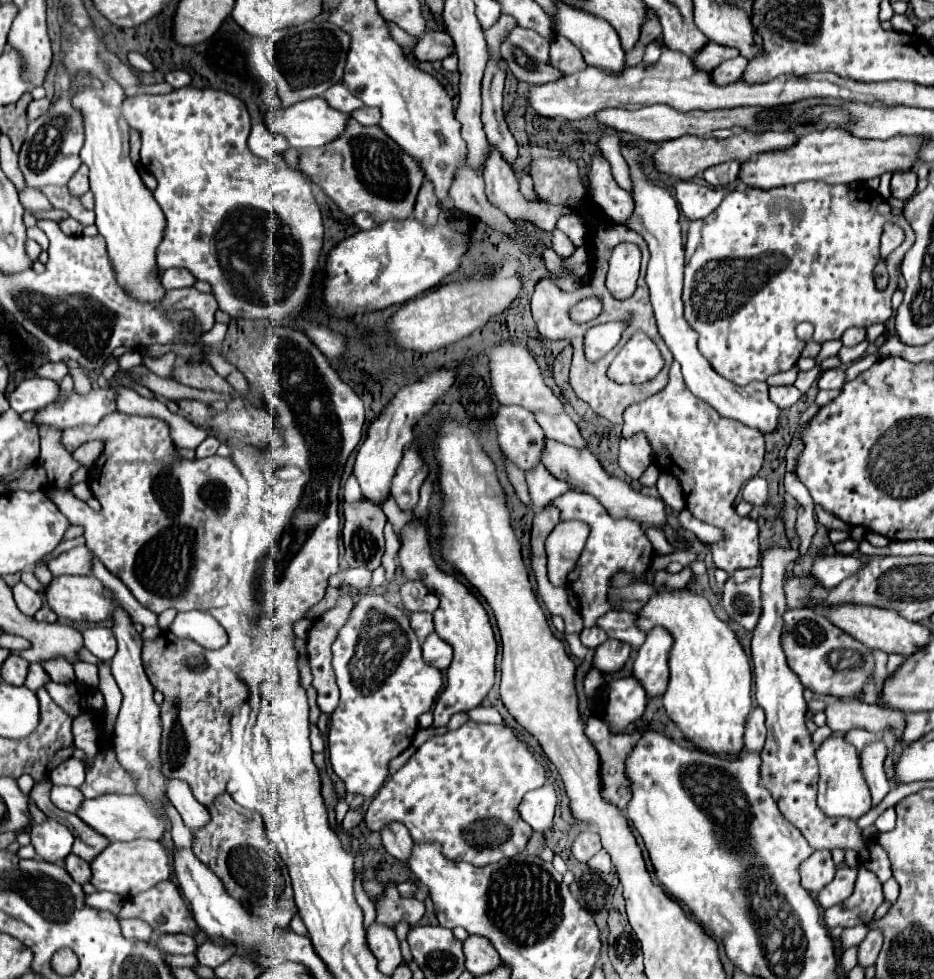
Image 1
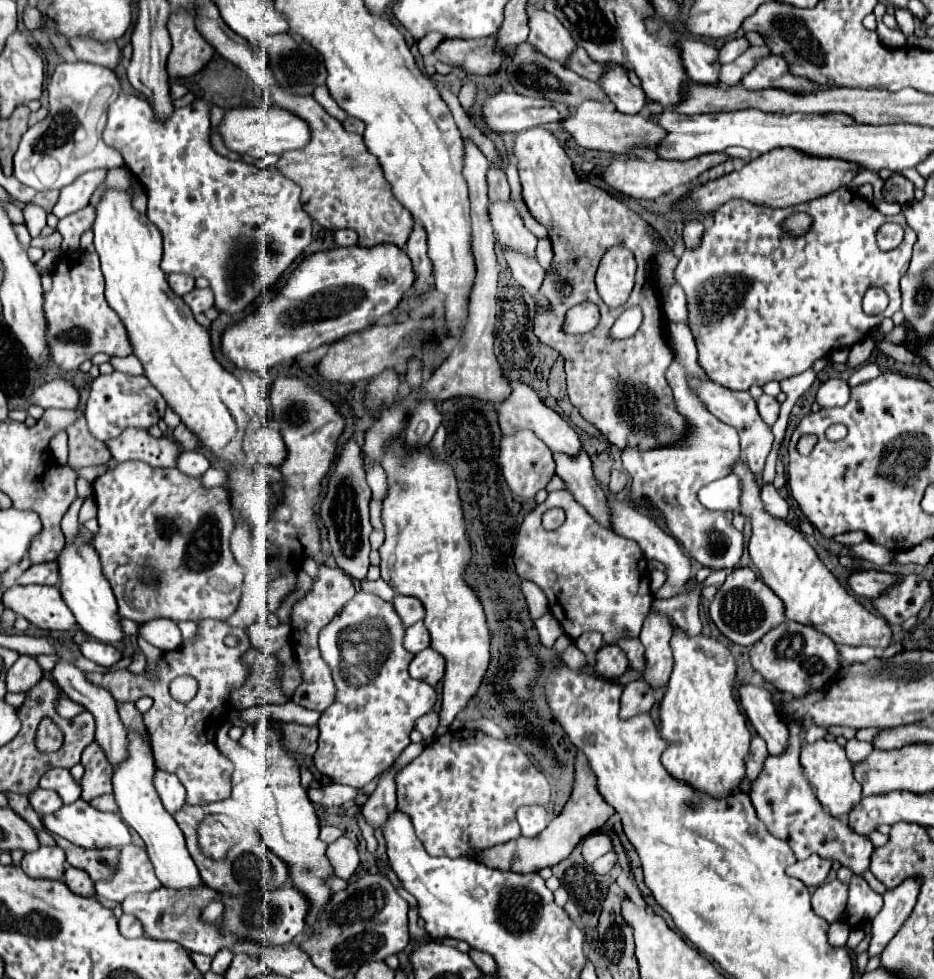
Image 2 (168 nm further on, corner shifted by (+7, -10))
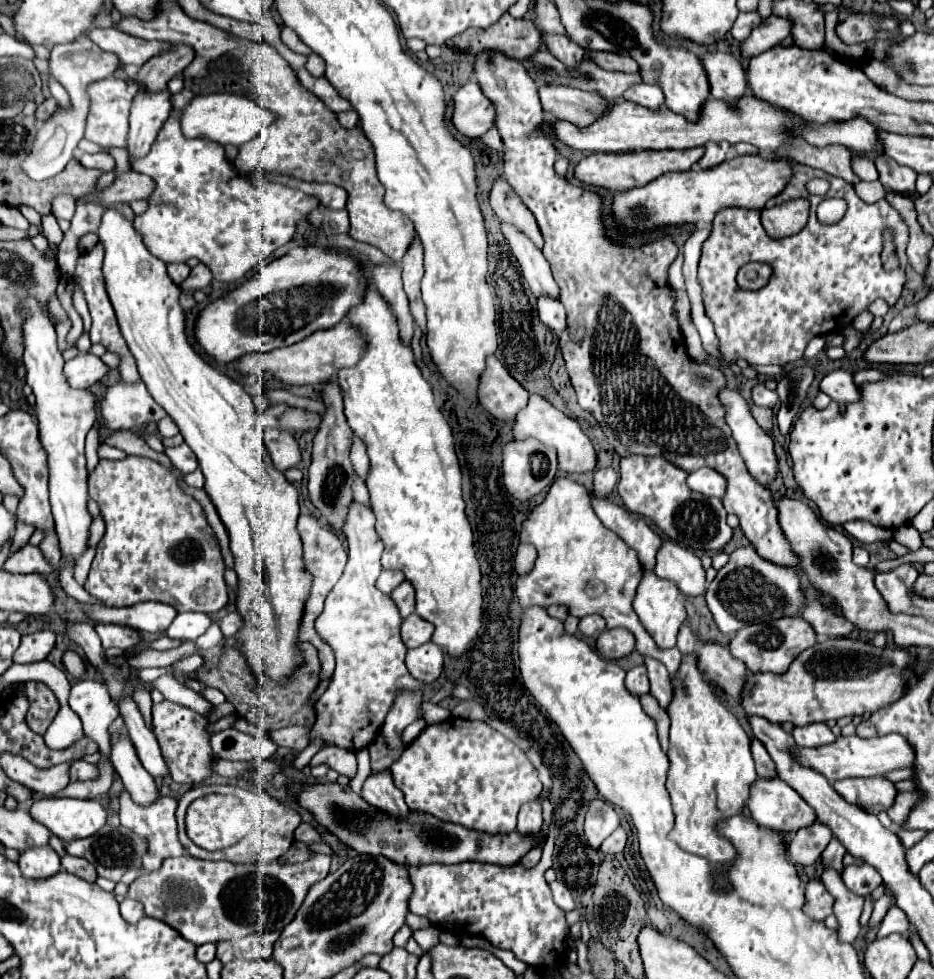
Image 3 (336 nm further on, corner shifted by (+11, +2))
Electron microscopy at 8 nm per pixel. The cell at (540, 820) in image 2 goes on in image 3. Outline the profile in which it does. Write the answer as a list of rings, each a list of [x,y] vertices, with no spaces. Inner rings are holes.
[[[529,802],[521,808],[517,818],[517,832],[521,836],[537,836],[541,832],[541,806],[537,802]]]

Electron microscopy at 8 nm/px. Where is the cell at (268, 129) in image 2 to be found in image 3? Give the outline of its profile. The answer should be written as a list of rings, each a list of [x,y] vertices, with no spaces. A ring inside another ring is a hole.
[[[205,94],[195,96],[183,110],[181,110],[181,134],[187,138],[209,138],[219,144],[233,144],[241,146],[253,140],[261,130],[271,126],[275,120],[273,112],[263,110],[251,98],[235,96],[235,94]]]

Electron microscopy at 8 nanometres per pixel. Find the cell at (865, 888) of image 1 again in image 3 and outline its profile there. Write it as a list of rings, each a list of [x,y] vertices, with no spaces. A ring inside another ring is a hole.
[[[861,864],[861,866],[847,866],[841,874],[845,886],[859,894],[859,896],[865,896],[865,894],[871,894],[883,880],[879,876],[879,872],[875,868],[871,868],[869,864]]]

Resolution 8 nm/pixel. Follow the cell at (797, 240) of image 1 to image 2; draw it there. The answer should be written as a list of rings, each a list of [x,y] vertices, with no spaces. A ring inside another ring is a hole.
[[[839,188],[827,196],[799,204],[797,212],[809,214],[813,220],[801,236],[789,234],[783,226],[793,212],[795,206],[769,208],[745,200],[729,200],[713,214],[713,224],[703,232],[699,244],[685,248],[675,268],[675,282],[687,296],[687,324],[695,336],[699,364],[709,380],[729,390],[749,390],[751,386],[765,386],[771,380],[801,374],[815,360],[835,352],[841,342],[843,346],[853,346],[871,336],[883,318],[893,316],[901,308],[899,280],[909,268],[911,250],[917,240],[903,214],[883,216],[869,200],[853,194],[849,188]],[[885,222],[901,224],[905,230],[903,242],[891,252],[883,252],[875,244],[875,232]],[[869,286],[885,288],[889,294],[887,312],[877,316],[863,312],[861,300]]]

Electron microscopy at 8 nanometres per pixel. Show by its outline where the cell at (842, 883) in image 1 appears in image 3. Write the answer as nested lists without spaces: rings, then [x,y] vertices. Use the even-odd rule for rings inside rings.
[[[809,880],[805,884],[805,914],[817,922],[823,922],[829,914],[833,914],[835,898],[827,892],[821,880]]]

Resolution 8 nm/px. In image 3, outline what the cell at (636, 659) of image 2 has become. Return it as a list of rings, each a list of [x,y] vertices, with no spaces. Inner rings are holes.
[[[645,658],[645,666],[649,672],[649,680],[651,680],[651,694],[667,710],[669,700],[673,700],[673,684],[671,684],[669,672],[661,662],[657,662],[653,658]]]

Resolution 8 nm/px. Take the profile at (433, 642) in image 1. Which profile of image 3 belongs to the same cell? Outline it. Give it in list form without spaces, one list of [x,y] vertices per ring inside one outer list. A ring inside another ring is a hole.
[[[427,642],[419,648],[407,650],[405,666],[415,680],[421,680],[423,684],[431,684],[443,672],[443,652],[437,644]]]

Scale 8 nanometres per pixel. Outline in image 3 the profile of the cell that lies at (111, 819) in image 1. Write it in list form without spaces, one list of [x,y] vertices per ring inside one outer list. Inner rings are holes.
[[[41,798],[29,808],[29,816],[47,826],[61,842],[93,836],[107,822],[107,806],[103,800],[73,798]]]

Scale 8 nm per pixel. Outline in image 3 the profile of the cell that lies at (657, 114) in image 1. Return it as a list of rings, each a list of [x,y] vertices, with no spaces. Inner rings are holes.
[[[541,84],[539,98],[545,114],[579,126],[591,124],[609,106],[609,102],[595,92],[583,92],[561,84]]]

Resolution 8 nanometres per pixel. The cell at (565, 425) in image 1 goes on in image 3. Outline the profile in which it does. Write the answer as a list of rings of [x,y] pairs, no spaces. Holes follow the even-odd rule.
[[[591,496],[591,504],[595,514],[599,516],[599,520],[613,532],[617,532],[617,536],[621,540],[625,540],[629,544],[629,548],[633,548],[637,552],[637,558],[641,562],[641,566],[647,570],[655,568],[655,554],[663,544],[663,538],[637,514],[631,514],[629,510],[625,510],[623,506],[617,506],[611,500],[595,500]]]

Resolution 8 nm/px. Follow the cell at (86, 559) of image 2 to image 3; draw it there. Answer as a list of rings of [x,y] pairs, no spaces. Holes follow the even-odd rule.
[[[27,296],[21,302],[21,312],[25,314],[23,334],[25,334],[25,354],[23,364],[27,366],[27,384],[33,388],[37,398],[35,410],[39,420],[39,440],[47,452],[49,462],[49,498],[55,518],[55,530],[63,556],[77,558],[87,550],[91,516],[87,512],[87,466],[83,444],[85,436],[97,420],[97,396],[89,390],[75,390],[69,386],[63,374],[63,356],[57,348],[57,336],[53,324],[43,314],[35,298]]]

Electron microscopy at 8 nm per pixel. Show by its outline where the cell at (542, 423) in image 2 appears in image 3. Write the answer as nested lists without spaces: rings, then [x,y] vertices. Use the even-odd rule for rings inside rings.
[[[531,394],[529,404],[517,412],[515,418],[515,426],[513,426],[513,434],[517,440],[525,440],[525,438],[535,438],[541,444],[545,444],[547,448],[553,448],[557,452],[557,460],[559,460],[559,468],[567,474],[583,474],[583,472],[593,472],[597,466],[597,454],[595,448],[591,444],[591,440],[583,434],[583,430],[579,428],[579,424],[565,416],[561,410],[557,410],[553,404],[549,404],[545,398]]]

